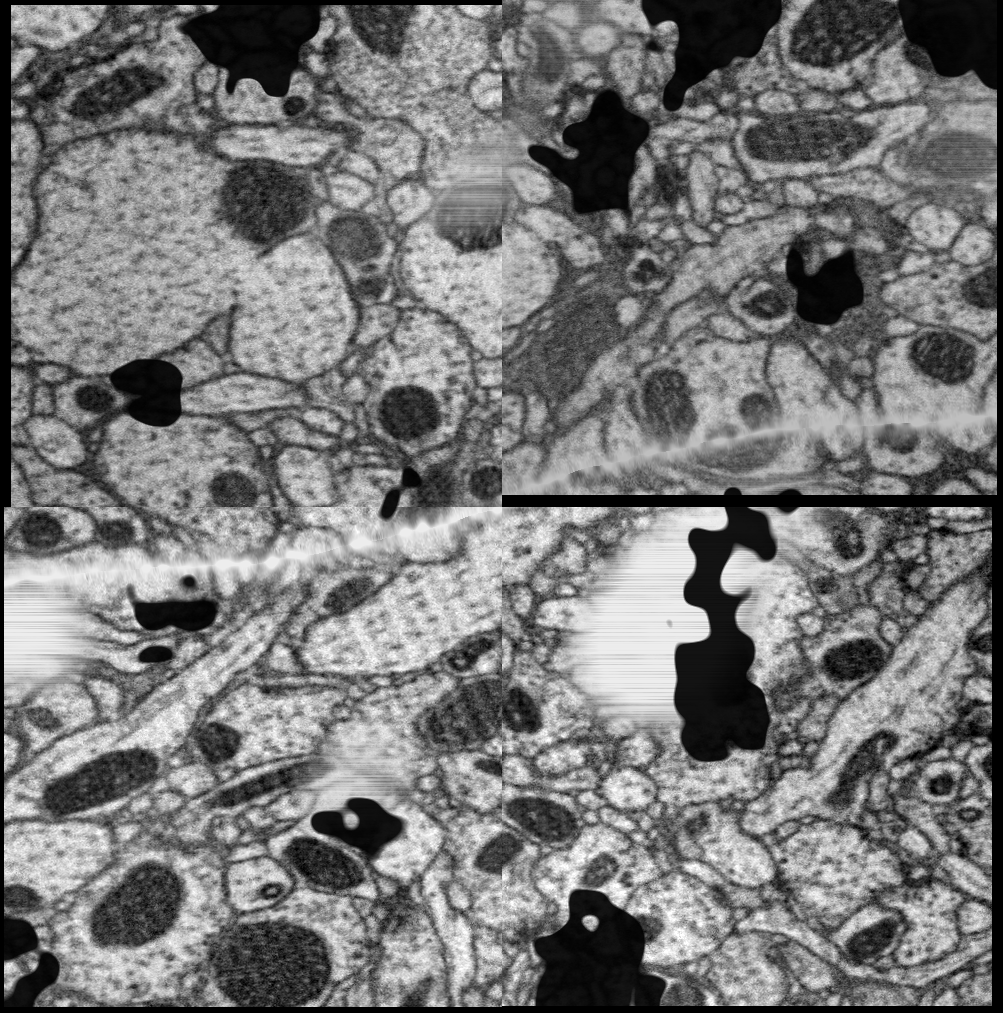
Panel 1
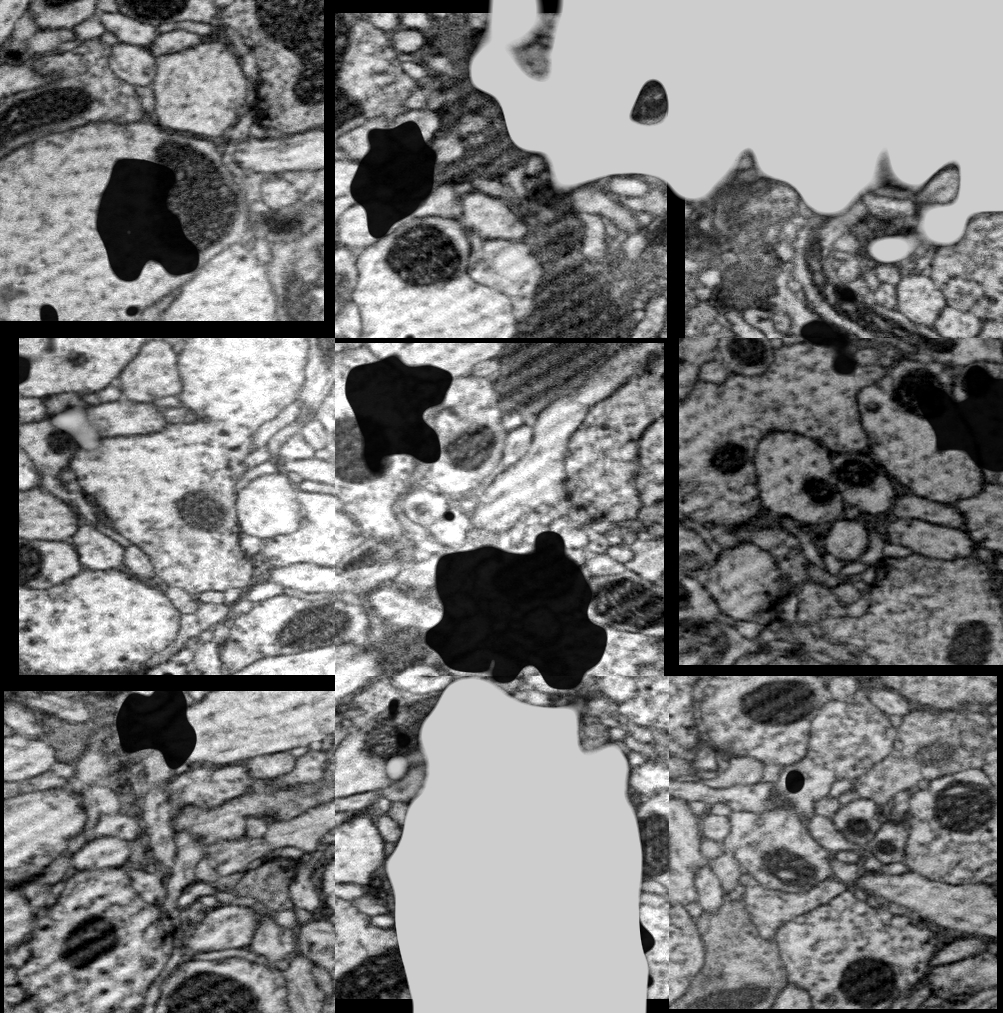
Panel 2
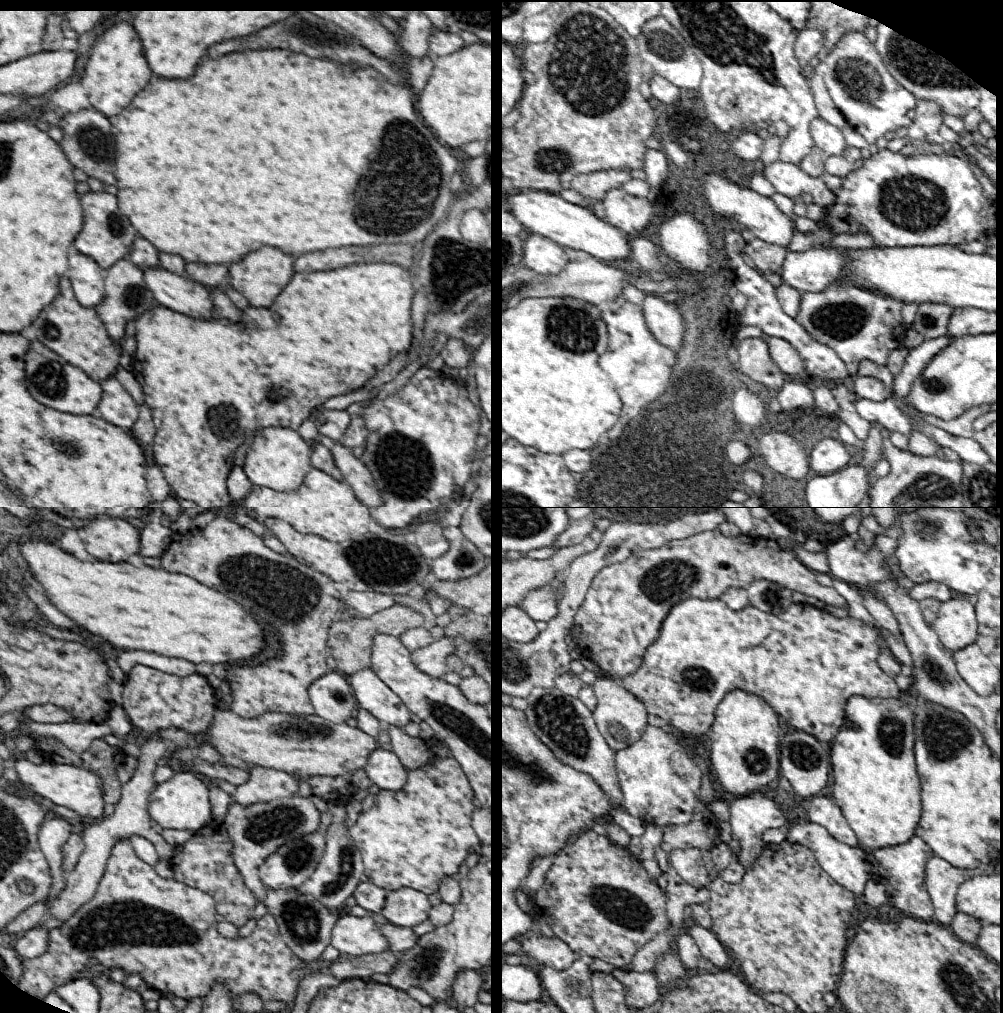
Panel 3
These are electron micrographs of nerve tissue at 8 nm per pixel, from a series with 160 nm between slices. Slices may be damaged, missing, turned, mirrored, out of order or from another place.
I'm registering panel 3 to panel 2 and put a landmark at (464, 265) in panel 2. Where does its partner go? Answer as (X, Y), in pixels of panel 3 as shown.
(602, 354)

